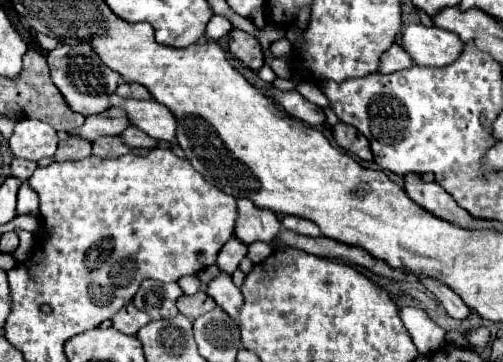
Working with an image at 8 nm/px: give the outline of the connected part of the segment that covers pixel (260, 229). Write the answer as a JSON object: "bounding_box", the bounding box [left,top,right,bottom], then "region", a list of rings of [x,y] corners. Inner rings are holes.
{"bounding_box":[236,199,282,245],"region":[[[238,199],[238,219],[236,219],[236,237],[250,245],[254,241],[272,243],[280,233],[282,223],[276,213],[268,209],[258,209],[250,199]]]}

